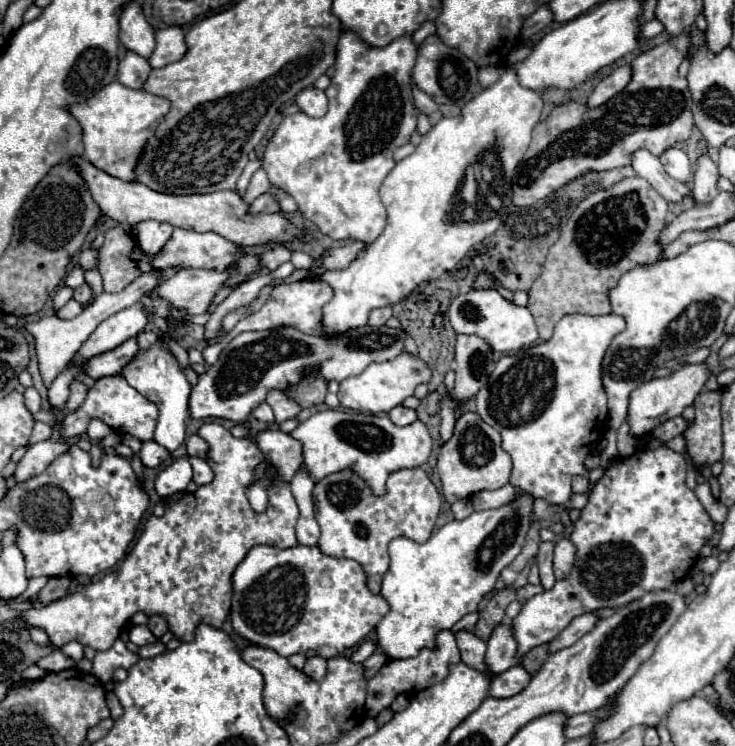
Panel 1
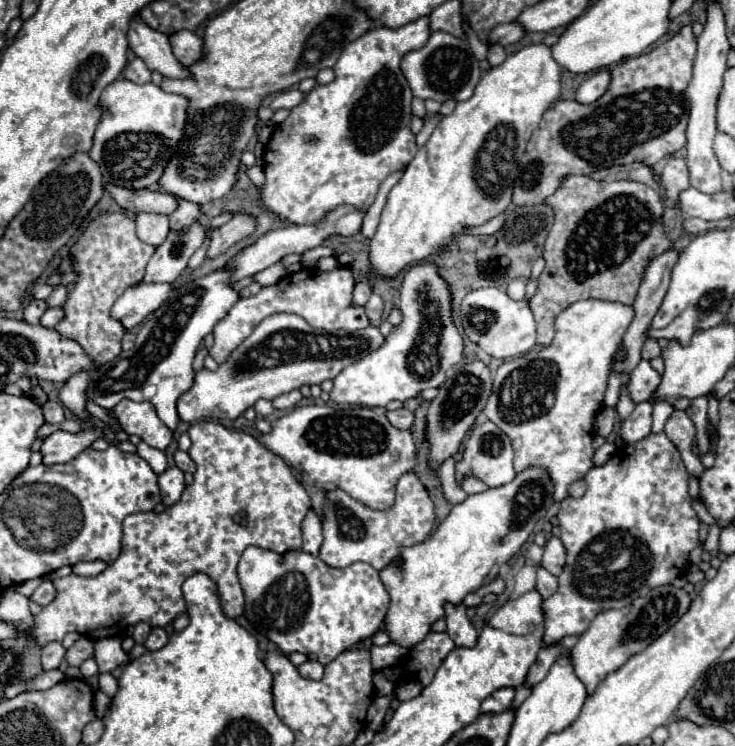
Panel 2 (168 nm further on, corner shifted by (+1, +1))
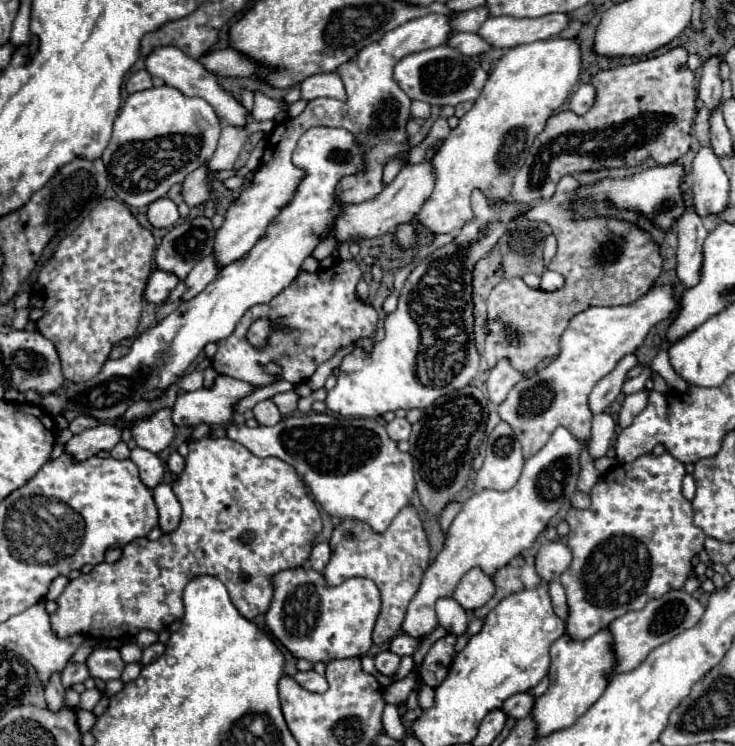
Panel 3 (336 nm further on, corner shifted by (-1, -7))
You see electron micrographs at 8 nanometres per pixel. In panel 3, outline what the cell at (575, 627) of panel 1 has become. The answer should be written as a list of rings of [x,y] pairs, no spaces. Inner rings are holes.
[[[517,693],[503,703],[503,711],[515,719],[523,719],[529,715],[533,703],[535,703],[535,697],[531,693]]]

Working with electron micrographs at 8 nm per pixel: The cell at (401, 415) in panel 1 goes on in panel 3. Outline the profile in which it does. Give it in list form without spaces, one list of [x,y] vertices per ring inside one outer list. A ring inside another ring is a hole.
[[[395,417],[391,423],[387,423],[387,433],[395,441],[407,441],[411,435],[411,423],[407,419]]]

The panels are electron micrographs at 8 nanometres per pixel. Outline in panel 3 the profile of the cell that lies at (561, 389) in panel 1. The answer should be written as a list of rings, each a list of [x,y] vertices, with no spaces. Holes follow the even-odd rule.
[[[657,287],[629,305],[589,307],[577,313],[561,335],[561,353],[551,363],[513,385],[507,399],[497,407],[501,421],[505,421],[515,431],[515,437],[523,447],[523,457],[533,457],[549,441],[551,433],[557,427],[565,427],[573,437],[583,443],[583,451],[579,453],[581,471],[577,479],[577,489],[589,493],[595,481],[599,481],[601,477],[601,473],[593,465],[595,459],[587,451],[593,417],[587,403],[589,393],[599,379],[611,373],[611,369],[623,355],[633,353],[641,347],[645,335],[655,323],[667,319],[675,309],[677,297],[673,295],[673,289]]]

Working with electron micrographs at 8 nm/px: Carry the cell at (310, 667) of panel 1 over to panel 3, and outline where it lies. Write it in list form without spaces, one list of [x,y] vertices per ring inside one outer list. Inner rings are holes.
[[[305,671],[305,673],[297,673],[295,675],[295,681],[305,687],[307,691],[313,691],[313,693],[323,693],[327,689],[327,679],[315,671]]]

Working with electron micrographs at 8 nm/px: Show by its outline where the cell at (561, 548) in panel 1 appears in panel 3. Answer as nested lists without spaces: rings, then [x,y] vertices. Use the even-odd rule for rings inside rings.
[[[553,541],[545,547],[541,547],[541,551],[537,553],[537,559],[535,559],[537,573],[545,581],[557,581],[561,577],[561,573],[569,567],[569,563],[571,563],[571,551],[561,541]]]

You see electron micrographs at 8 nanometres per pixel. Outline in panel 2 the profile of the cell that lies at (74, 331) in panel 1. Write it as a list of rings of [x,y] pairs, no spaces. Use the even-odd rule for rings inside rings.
[[[193,221],[187,229],[181,233],[169,231],[167,239],[155,249],[147,273],[145,273],[145,283],[173,283],[181,271],[187,267],[189,257],[203,245],[207,229],[199,223]]]

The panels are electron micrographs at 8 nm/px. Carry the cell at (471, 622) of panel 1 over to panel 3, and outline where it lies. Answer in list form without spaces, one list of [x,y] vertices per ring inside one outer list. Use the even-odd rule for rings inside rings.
[[[471,569],[457,585],[453,599],[469,611],[475,611],[483,607],[491,597],[495,595],[495,585],[493,581],[481,571],[481,569]]]

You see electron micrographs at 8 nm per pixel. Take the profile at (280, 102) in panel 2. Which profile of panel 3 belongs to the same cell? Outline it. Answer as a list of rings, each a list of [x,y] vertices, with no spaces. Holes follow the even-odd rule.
[[[255,93],[255,107],[253,107],[253,117],[257,121],[265,121],[265,119],[275,119],[279,113],[287,111],[289,105],[285,101],[277,101],[277,99],[269,99],[261,93]]]

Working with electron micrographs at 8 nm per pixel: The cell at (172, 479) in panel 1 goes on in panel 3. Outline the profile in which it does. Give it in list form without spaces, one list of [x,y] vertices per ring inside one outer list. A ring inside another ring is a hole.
[[[159,483],[153,489],[153,499],[159,509],[159,527],[163,533],[169,533],[177,527],[181,519],[181,503],[173,493],[173,487],[169,483]]]

